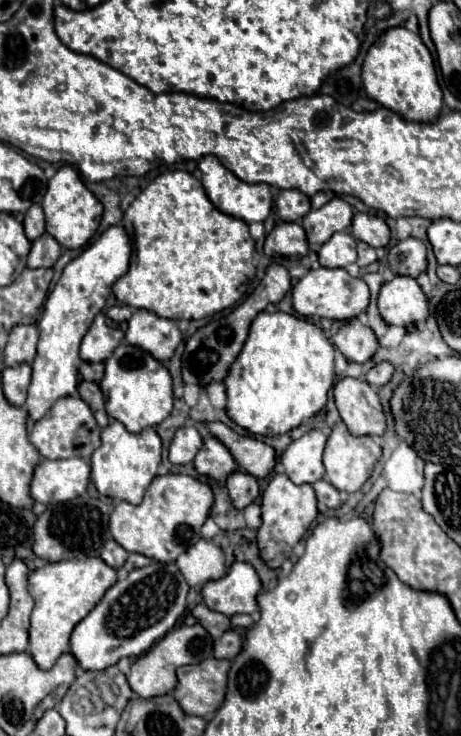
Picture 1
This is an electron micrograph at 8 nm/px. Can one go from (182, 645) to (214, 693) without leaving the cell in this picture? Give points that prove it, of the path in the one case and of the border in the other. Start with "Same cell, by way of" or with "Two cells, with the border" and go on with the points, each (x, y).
Two cells, with the border (172, 693), (176, 685), (178, 685), (176, 671), (180, 667), (197, 665), (204, 661), (204, 659), (209, 659), (213, 656)

